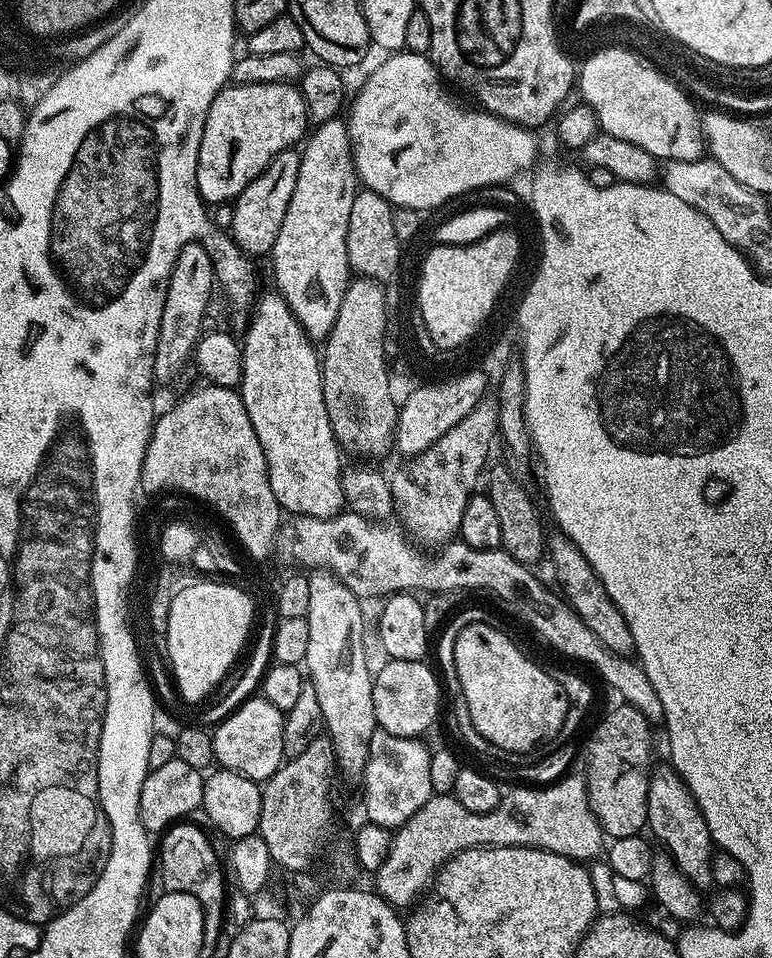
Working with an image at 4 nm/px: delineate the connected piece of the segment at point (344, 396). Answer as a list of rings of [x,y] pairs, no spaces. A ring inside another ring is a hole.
[[[370,284],[350,286],[348,298],[343,298],[338,310],[338,318],[331,328],[331,333],[324,342],[321,353],[320,373],[322,390],[326,402],[326,414],[334,430],[336,443],[345,453],[352,456],[365,456],[365,461],[372,462],[375,456],[384,456],[394,448],[396,439],[396,417],[392,409],[393,399],[388,399],[388,386],[385,383],[384,367],[380,364],[380,336],[382,336],[383,302],[380,292]]]

